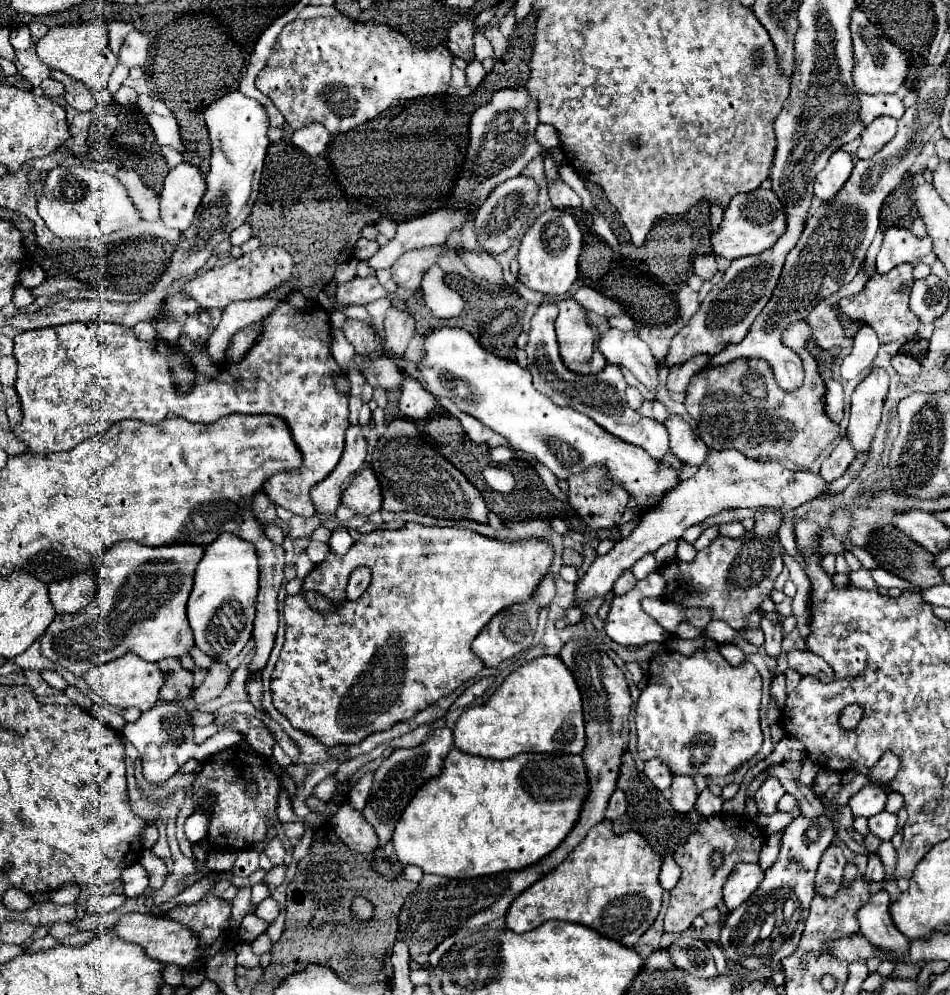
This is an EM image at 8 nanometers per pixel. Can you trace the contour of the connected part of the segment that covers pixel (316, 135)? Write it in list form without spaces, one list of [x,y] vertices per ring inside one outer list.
[[[308,124],[292,134],[292,144],[310,156],[320,156],[330,142],[330,132],[322,124]]]

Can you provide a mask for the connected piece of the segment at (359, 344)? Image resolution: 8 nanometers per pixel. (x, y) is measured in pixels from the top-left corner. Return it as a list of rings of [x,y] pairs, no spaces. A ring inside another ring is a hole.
[[[350,320],[344,324],[344,334],[348,338],[348,342],[356,348],[358,356],[366,356],[366,354],[374,354],[376,350],[376,334],[372,328],[368,328],[364,322],[360,320]]]

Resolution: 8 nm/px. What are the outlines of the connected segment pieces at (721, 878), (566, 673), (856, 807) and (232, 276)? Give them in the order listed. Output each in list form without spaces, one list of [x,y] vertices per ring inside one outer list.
[[[712,816],[696,826],[696,832],[674,854],[674,860],[682,868],[678,884],[670,890],[670,906],[664,918],[666,932],[684,932],[692,928],[696,916],[708,908],[716,908],[722,902],[722,886],[726,884],[734,866],[742,860],[758,860],[764,846],[764,832],[746,816],[728,818]]]
[[[540,656],[520,666],[484,704],[468,708],[458,718],[454,744],[466,754],[494,760],[512,758],[522,752],[582,754],[582,696],[572,672],[558,656]]]
[[[876,784],[864,786],[862,790],[858,790],[848,800],[848,806],[852,808],[852,814],[856,818],[858,816],[864,816],[864,818],[876,816],[878,812],[884,810],[884,804],[886,804],[886,788],[884,786],[876,786]]]
[[[258,248],[250,254],[242,254],[240,258],[234,258],[218,268],[212,268],[208,272],[200,272],[190,282],[184,282],[180,292],[190,296],[192,300],[198,302],[204,310],[208,308],[226,308],[234,300],[250,300],[250,298],[260,298],[268,294],[270,290],[284,286],[290,280],[292,274],[292,258],[288,252],[282,248]]]

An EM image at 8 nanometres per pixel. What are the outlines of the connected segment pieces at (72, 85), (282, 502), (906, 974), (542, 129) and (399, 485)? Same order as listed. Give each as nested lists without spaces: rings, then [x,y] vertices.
[[[50,70],[50,76],[54,80],[60,80],[66,86],[64,98],[76,112],[90,112],[96,108],[96,100],[92,96],[92,92],[82,82],[74,80],[74,78],[66,76],[64,72],[58,72],[58,70]]]
[[[292,290],[268,316],[262,318],[262,322],[262,334],[252,344],[252,350],[248,350],[246,356],[238,362],[224,362],[214,378],[200,374],[192,364],[196,374],[192,392],[180,392],[176,386],[174,372],[170,368],[170,356],[178,354],[176,348],[160,338],[152,344],[146,344],[136,338],[132,328],[110,322],[86,322],[20,332],[14,338],[14,358],[18,362],[18,380],[14,388],[20,398],[22,420],[12,428],[12,434],[28,444],[28,454],[50,454],[68,450],[92,434],[106,432],[108,426],[118,420],[132,418],[154,424],[168,414],[174,414],[190,422],[210,424],[228,414],[276,414],[288,422],[294,442],[302,452],[304,466],[298,470],[274,474],[268,478],[268,484],[264,484],[264,492],[276,506],[282,506],[298,516],[316,516],[316,510],[312,510],[312,502],[308,498],[308,490],[316,482],[324,480],[338,464],[344,450],[344,434],[350,426],[350,394],[338,392],[334,384],[334,376],[342,374],[342,368],[330,350],[330,314],[322,308],[320,302],[304,298],[300,290]]]
[[[898,964],[896,972],[892,972],[892,976],[900,976],[900,978],[916,978],[922,966],[924,966],[924,964],[916,964],[916,966],[912,966],[912,964]]]
[[[540,124],[536,130],[536,140],[544,146],[544,148],[558,148],[560,146],[560,138],[554,126],[550,124]]]
[[[396,418],[388,424],[384,436],[376,442],[370,462],[382,490],[382,510],[388,512],[416,512],[432,518],[452,520],[476,520],[486,522],[488,506],[480,490],[466,480],[466,476],[454,468],[442,454],[438,454],[420,434],[418,428],[404,418]]]

